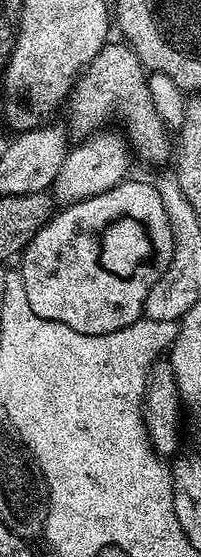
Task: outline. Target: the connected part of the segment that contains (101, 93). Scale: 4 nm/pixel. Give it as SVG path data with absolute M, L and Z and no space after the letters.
M121 41L113 42L106 42L105 48L78 75L69 92L67 108L73 118L72 130L77 130L81 137L88 137L102 130L112 115L118 115L125 122L124 130L134 148L142 147L153 155L165 155L169 151L170 132L155 109L155 101L149 92L147 68L132 47Z

